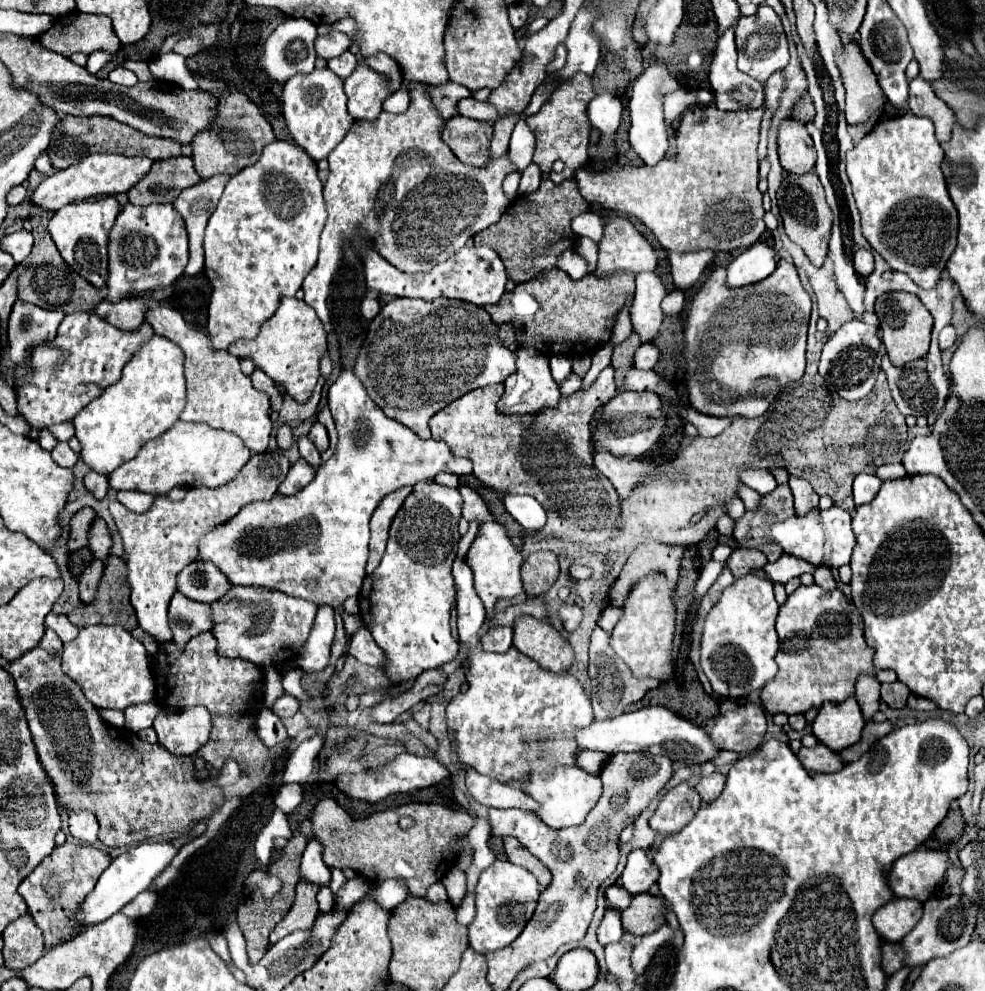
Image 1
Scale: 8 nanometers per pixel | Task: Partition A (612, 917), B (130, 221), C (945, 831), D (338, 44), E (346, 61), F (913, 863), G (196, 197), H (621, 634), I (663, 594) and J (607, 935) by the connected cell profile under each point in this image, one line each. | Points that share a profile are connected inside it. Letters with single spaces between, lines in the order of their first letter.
A J
B
C
D
E
F
G
H I

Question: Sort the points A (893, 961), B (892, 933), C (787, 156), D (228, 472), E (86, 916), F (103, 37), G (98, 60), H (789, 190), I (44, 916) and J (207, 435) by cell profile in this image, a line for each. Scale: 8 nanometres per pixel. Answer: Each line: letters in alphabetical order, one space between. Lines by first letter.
A
B
C
D J
E
F
G
H
I

